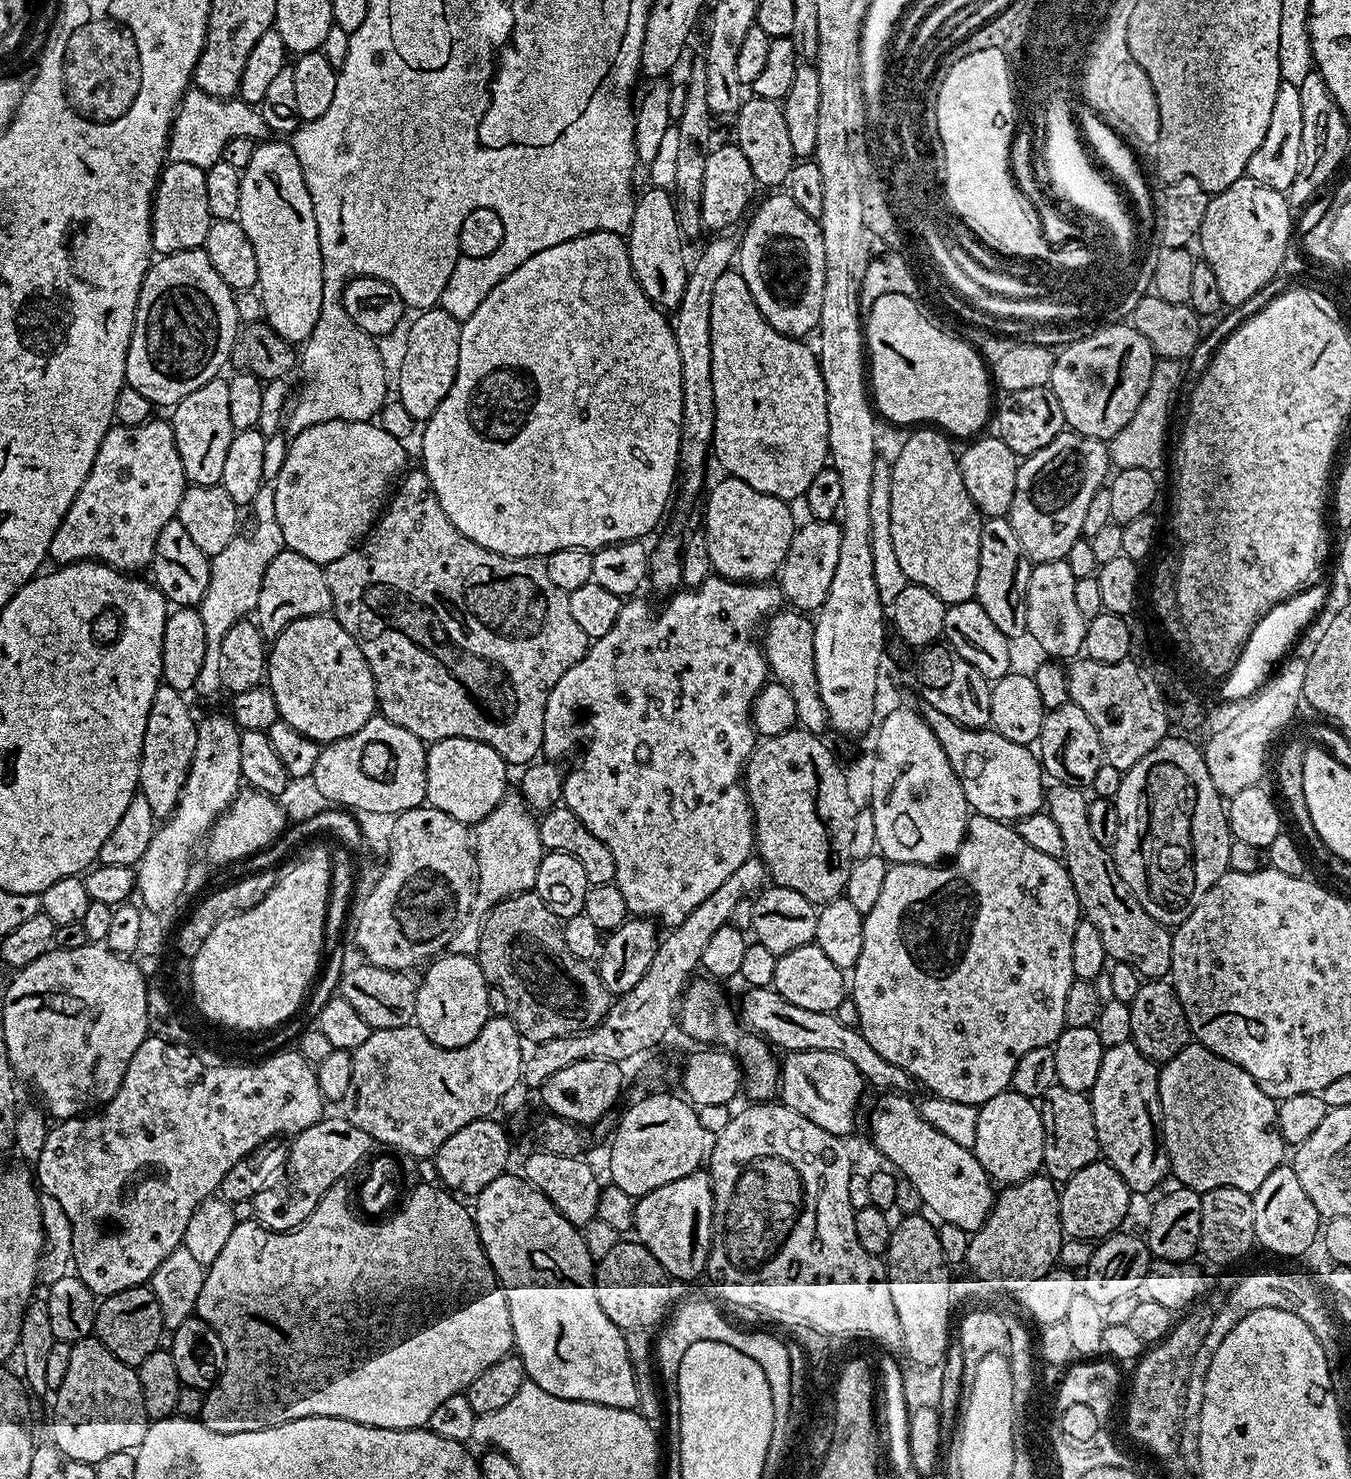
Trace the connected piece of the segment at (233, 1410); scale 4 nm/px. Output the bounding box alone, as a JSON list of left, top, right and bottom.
[195,1179,513,1434]

